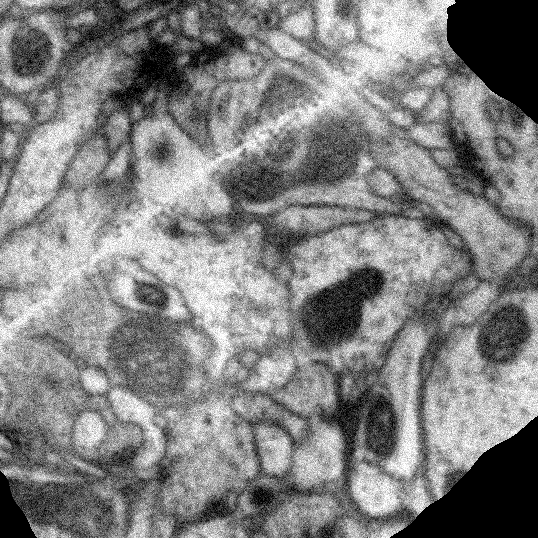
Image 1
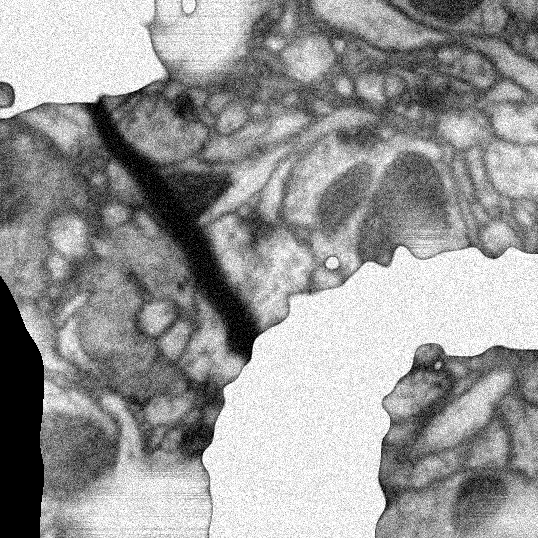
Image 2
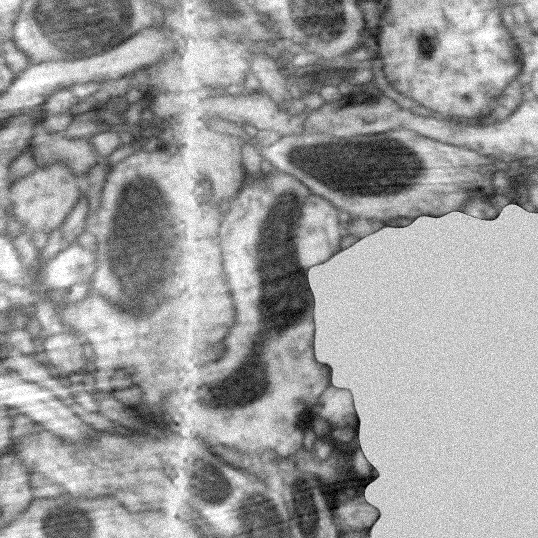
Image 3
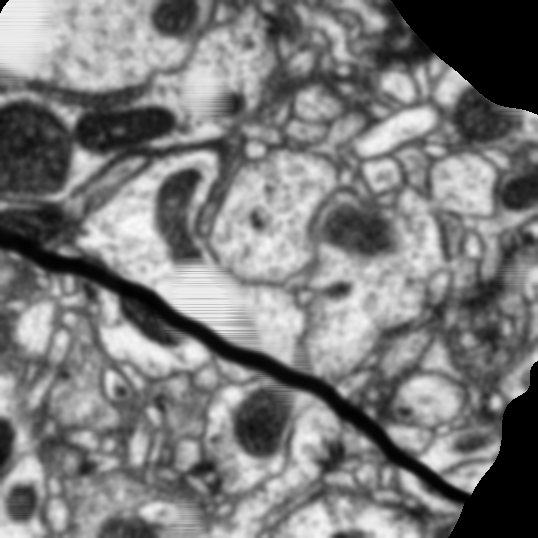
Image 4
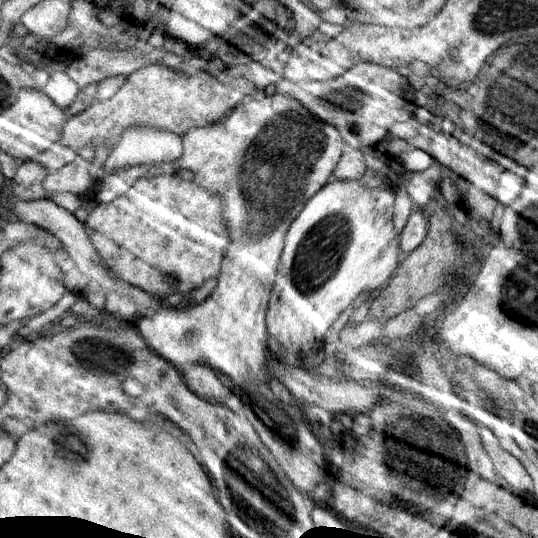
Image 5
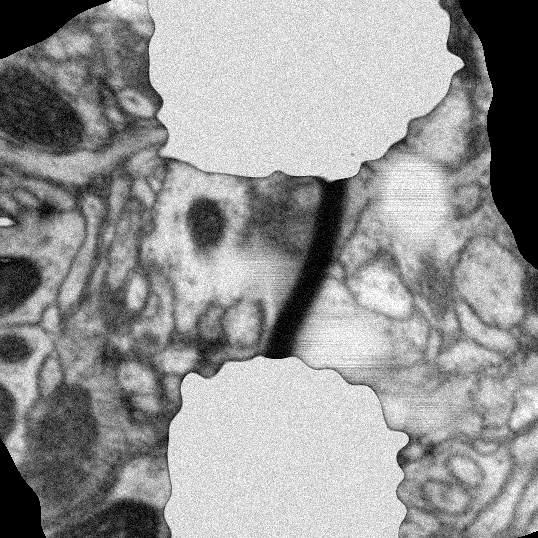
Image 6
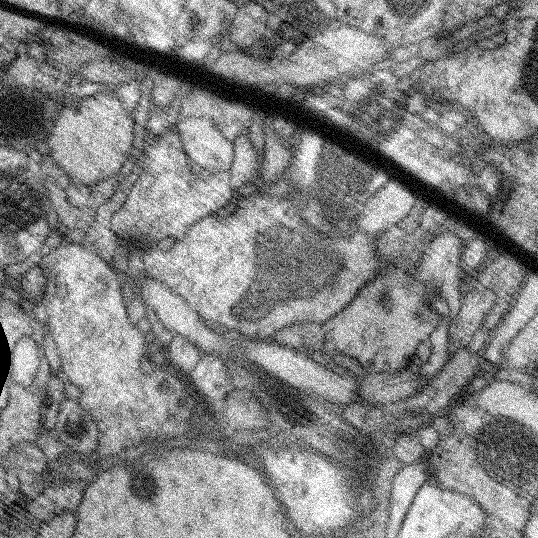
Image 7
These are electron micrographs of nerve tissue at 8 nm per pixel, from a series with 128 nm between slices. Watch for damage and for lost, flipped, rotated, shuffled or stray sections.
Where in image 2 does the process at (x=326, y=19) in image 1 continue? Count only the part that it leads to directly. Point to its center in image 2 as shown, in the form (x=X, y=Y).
(x=488, y=198)

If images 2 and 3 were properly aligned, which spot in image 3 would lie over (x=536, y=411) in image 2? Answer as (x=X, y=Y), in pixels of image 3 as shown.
(x=11, y=438)

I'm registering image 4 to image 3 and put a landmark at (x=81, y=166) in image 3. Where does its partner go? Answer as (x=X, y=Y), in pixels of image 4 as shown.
(x=471, y=220)

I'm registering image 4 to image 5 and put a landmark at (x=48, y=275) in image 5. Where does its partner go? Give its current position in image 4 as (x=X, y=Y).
(x=315, y=117)

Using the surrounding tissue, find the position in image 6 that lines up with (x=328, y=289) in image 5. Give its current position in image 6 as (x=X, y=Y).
(x=175, y=209)

